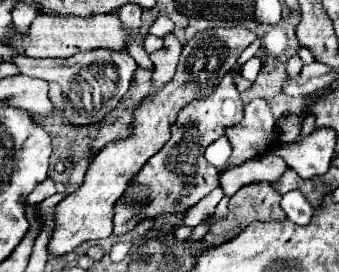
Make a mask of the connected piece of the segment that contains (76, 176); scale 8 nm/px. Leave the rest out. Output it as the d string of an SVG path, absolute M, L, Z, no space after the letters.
M79 160L71 172L71 186L73 188L79 188L81 182L83 182L83 176L87 172L87 160Z

